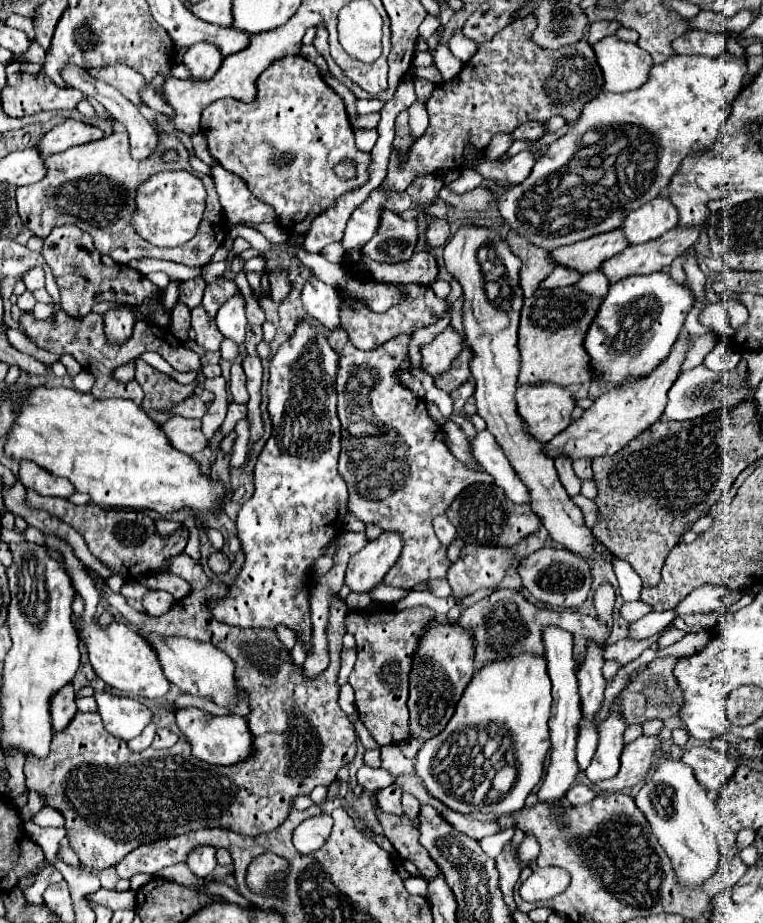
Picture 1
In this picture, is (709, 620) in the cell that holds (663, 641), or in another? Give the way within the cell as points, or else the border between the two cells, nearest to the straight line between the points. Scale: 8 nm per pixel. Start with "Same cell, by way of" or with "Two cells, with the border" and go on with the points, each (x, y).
Two cells, with the border (668, 626), (681, 629), (686, 634)

